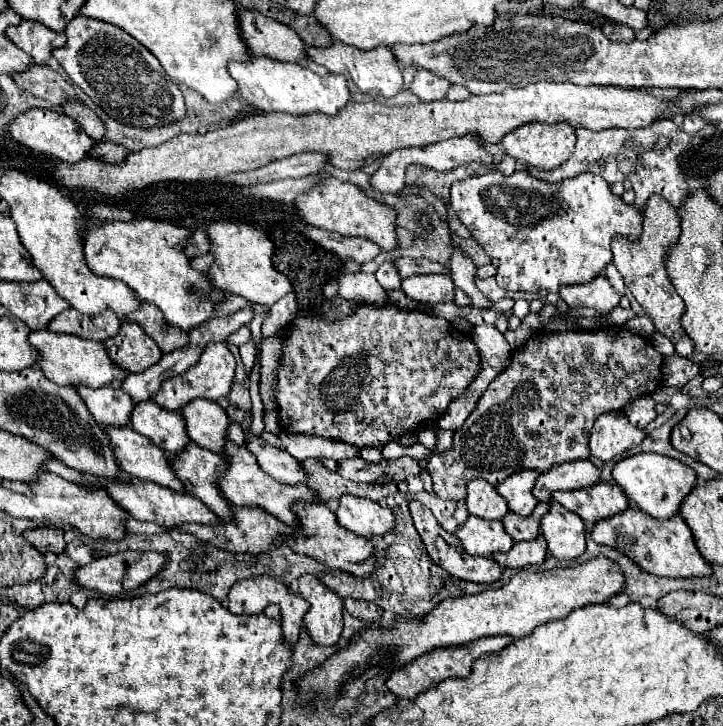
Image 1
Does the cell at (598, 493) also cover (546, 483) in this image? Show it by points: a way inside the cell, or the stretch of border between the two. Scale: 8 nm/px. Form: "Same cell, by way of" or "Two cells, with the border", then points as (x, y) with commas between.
Two cells, with the border (552, 500), (553, 492), (558, 492), (559, 490), (580, 490), (581, 488), (589, 488), (593, 484), (602, 482)

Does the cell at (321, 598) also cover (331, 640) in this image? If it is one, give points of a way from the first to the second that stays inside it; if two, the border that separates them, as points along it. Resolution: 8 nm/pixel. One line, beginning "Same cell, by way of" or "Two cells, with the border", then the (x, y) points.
Same cell, by way of (331, 639)

